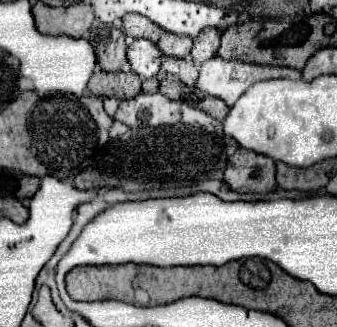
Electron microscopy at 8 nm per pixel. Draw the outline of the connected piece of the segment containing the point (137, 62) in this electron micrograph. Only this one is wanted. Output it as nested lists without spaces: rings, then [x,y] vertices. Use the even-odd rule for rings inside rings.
[[[134,40],[128,48],[128,62],[132,72],[136,72],[140,78],[156,76],[160,70],[160,60],[162,52],[150,40]]]

